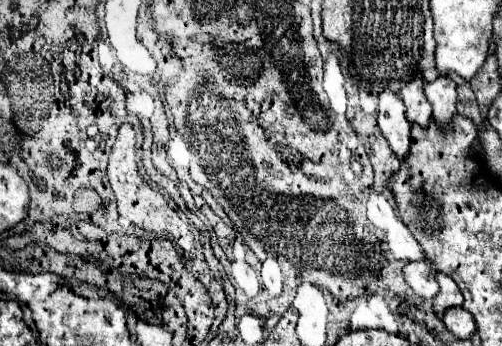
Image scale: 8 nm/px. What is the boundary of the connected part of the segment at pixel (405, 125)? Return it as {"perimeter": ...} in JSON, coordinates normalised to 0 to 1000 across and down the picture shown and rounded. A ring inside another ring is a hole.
{"perimeter":[[[767,257],[755,275],[755,367],[763,396],[771,402],[779,436],[795,465],[811,454],[811,431],[819,419],[815,408],[815,350],[807,344],[807,303],[795,275],[783,275],[775,257]]]}

